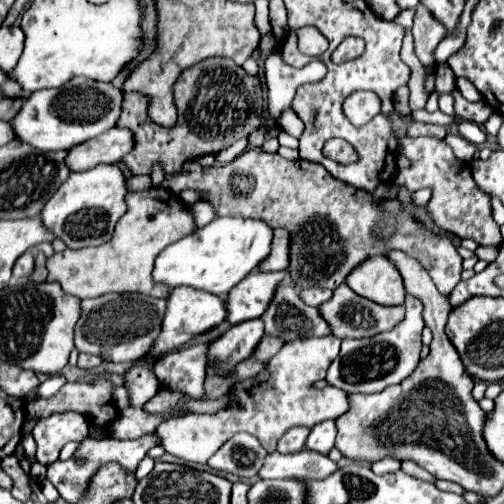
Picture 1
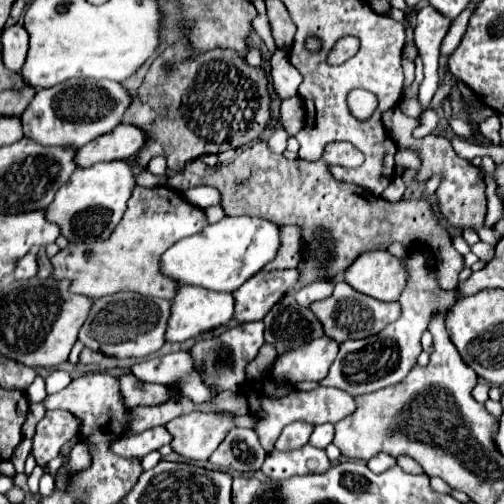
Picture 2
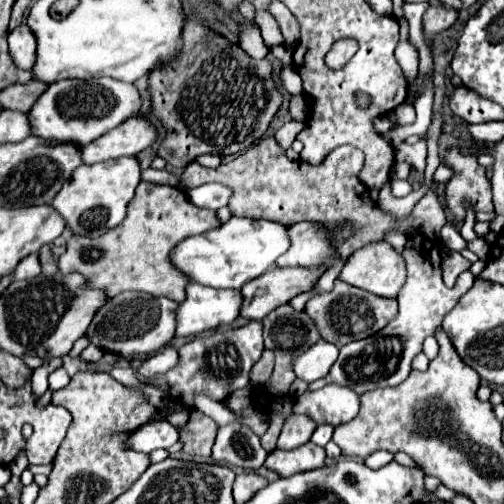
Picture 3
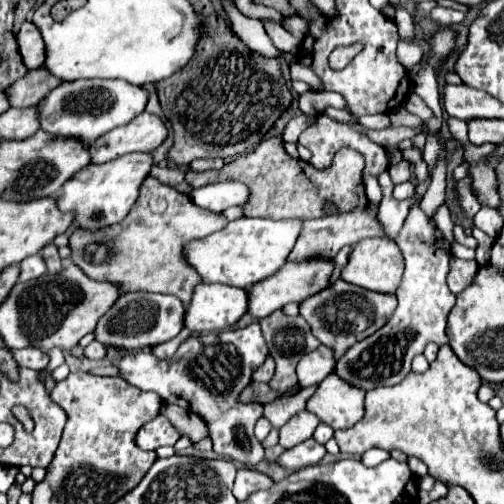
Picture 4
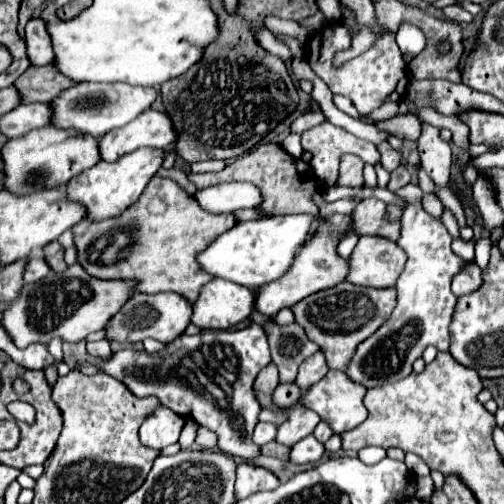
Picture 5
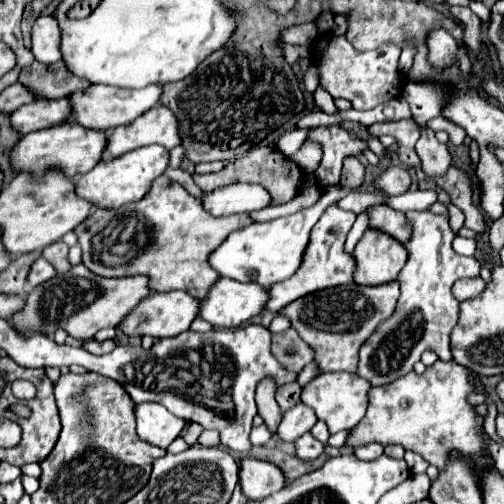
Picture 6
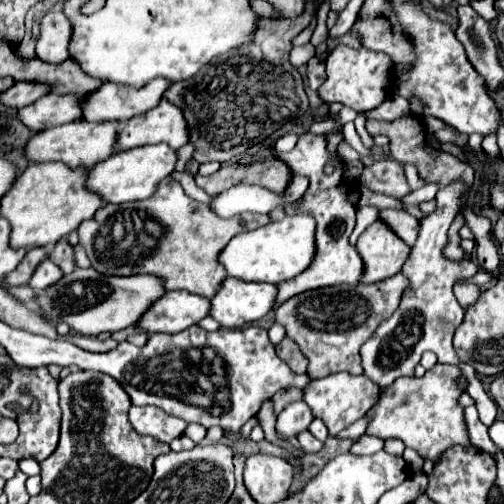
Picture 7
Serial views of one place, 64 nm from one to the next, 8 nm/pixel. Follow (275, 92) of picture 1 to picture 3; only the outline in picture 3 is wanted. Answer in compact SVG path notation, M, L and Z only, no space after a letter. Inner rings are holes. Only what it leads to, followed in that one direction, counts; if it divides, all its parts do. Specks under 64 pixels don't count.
M284 64L282 70L280 70L280 74L278 74L278 78L280 78L282 88L284 88L288 94L302 94L302 80L300 80L298 72L296 72L292 66Z

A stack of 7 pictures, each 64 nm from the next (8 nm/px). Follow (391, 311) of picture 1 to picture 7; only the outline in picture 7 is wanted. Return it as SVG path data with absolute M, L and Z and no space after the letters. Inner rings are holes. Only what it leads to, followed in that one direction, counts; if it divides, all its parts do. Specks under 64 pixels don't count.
M396 274L376 284L330 286L310 290L276 306L276 322L286 328L286 334L296 340L304 356L310 360L308 376L312 380L334 372L362 374L358 354L360 346L376 332L380 322L388 320L394 314L406 286L408 280L402 274Z

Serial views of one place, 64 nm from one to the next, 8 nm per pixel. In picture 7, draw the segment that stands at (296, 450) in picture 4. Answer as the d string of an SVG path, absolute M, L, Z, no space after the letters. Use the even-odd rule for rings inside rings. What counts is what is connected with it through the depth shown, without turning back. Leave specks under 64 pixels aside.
M300 432L298 434L298 442L300 442L300 450L304 452L304 454L314 454L314 452L320 452L322 450L322 442L320 440L316 440L310 432Z

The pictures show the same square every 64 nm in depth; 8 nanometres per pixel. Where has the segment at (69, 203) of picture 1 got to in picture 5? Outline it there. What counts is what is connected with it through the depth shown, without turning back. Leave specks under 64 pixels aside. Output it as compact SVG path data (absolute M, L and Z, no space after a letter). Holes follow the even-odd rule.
M140 148L134 150L130 154L124 154L122 158L118 158L116 162L98 162L92 168L84 170L80 176L74 176L66 190L68 190L68 198L72 202L80 202L86 208L86 216L88 220L104 220L104 218L112 218L112 216L120 216L122 212L126 212L126 208L130 208L142 194L144 186L148 184L148 180L158 172L160 164L164 160L164 152L156 150L156 148Z

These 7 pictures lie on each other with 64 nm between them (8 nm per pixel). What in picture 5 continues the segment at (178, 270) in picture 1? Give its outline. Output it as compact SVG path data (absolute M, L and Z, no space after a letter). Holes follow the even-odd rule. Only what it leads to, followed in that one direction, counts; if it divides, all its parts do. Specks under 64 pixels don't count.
M290 214L264 220L236 222L228 232L220 234L214 244L208 244L206 252L200 252L196 260L200 268L204 268L210 276L256 290L258 286L280 278L288 270L298 246L306 238L312 220L314 216L308 214Z

